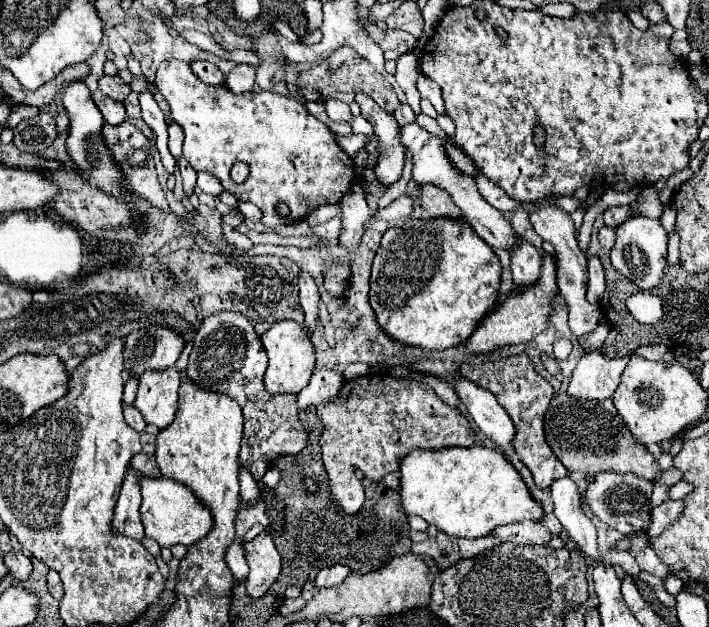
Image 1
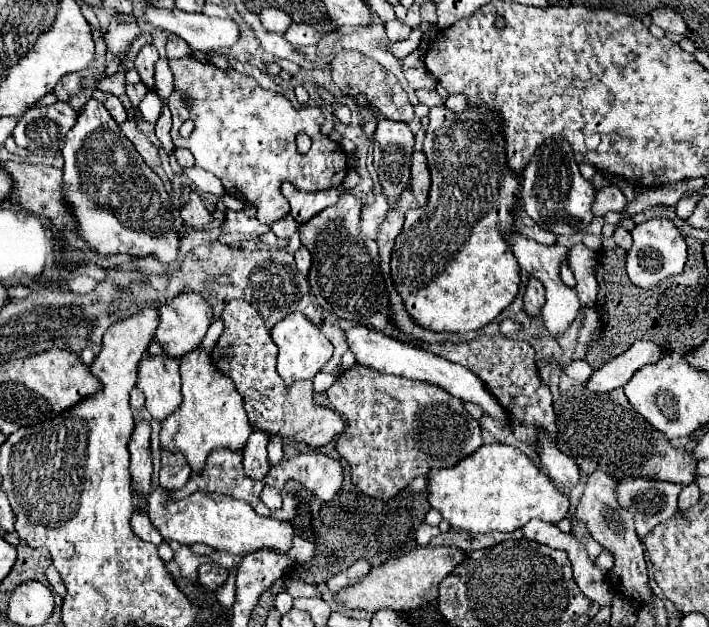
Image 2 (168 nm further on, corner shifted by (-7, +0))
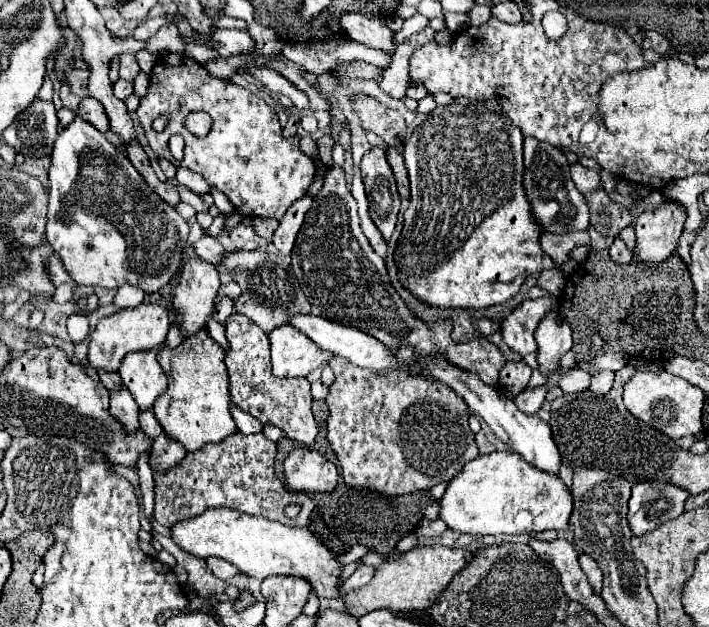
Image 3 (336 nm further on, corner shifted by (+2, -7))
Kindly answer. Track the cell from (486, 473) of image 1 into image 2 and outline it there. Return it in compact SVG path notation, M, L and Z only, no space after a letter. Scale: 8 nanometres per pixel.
M505 444L481 446L453 468L429 474L429 502L443 518L467 532L513 532L531 518L557 524L567 516L569 498L519 448Z

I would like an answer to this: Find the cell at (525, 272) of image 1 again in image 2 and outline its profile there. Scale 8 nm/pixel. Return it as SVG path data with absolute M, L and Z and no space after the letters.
M529 278L527 292L523 296L523 310L525 310L525 314L529 318L539 316L543 304L545 304L545 288L535 278Z

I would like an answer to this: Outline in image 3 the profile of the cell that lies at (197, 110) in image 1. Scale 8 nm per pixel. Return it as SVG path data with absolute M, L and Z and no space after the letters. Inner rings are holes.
M168 53L156 61L150 73L150 91L140 99L136 115L146 131L148 145L158 157L200 173L230 199L240 215L282 219L286 209L304 197L314 181L316 165L300 151L300 137L284 139L278 115L268 103L232 81L212 77L184 53ZM194 111L204 111L212 117L212 129L206 137L192 135L184 125L186 117ZM162 115L168 117L168 125L164 131L154 131L152 121ZM172 133L180 133L186 141L182 161L176 161L168 151L168 137Z

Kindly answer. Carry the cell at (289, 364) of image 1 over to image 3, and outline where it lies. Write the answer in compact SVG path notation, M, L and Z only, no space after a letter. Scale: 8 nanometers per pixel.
M288 323L276 327L268 339L272 349L272 373L276 377L306 377L332 359L330 353L314 345L300 329L292 329Z

